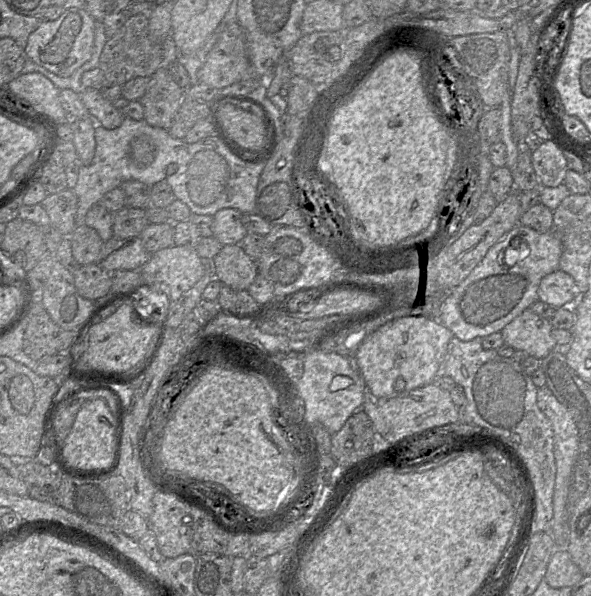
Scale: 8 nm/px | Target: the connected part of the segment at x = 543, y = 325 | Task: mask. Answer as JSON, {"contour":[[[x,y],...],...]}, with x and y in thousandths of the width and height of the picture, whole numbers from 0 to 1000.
{"contour":[[[893,517],[846,557],[853,577],[915,604],[941,582],[942,576],[932,562],[934,552],[931,537],[914,532]]]}

